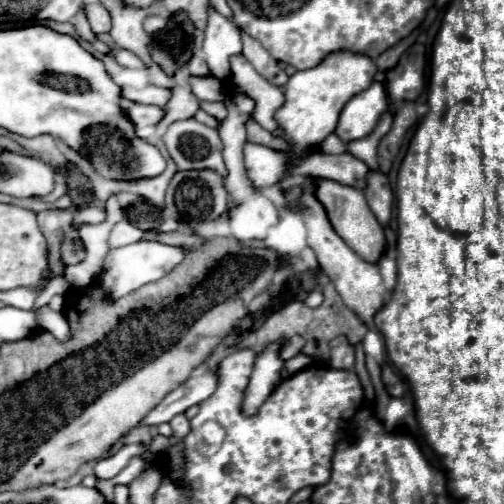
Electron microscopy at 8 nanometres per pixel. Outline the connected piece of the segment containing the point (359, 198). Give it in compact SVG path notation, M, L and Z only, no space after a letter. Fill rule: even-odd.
M316 179L316 191L314 197L322 203L322 207L328 213L328 219L334 227L334 231L366 261L378 261L378 257L384 253L386 249L386 239L384 239L384 231L382 225L376 221L376 217L372 215L366 197L362 193L362 189L358 187L350 187L350 185L342 185L338 181L332 179ZM336 201L340 201L340 209L336 209Z

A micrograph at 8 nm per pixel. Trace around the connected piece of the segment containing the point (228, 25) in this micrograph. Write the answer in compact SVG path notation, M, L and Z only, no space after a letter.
M212 5L208 7L208 27L202 51L206 55L208 69L216 79L226 79L230 75L228 59L242 51L238 27L230 19L222 17Z

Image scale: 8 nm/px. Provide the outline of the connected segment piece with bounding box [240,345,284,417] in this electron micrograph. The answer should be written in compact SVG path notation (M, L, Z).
M268 345L256 359L252 379L246 387L244 399L242 399L242 415L250 417L256 415L258 409L264 405L264 401L270 397L276 383L280 383L280 369L282 361L278 357L278 345Z

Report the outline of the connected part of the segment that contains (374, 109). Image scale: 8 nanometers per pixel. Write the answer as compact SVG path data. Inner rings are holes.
M374 81L368 91L362 91L360 95L354 95L346 107L340 113L340 121L336 127L336 135L350 143L354 139L362 139L370 135L380 121L380 115L388 109L388 97L384 91L384 85Z

